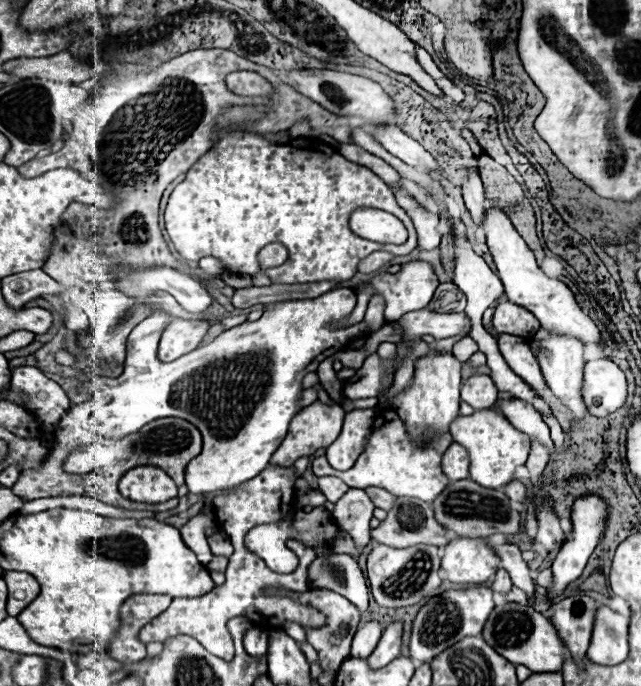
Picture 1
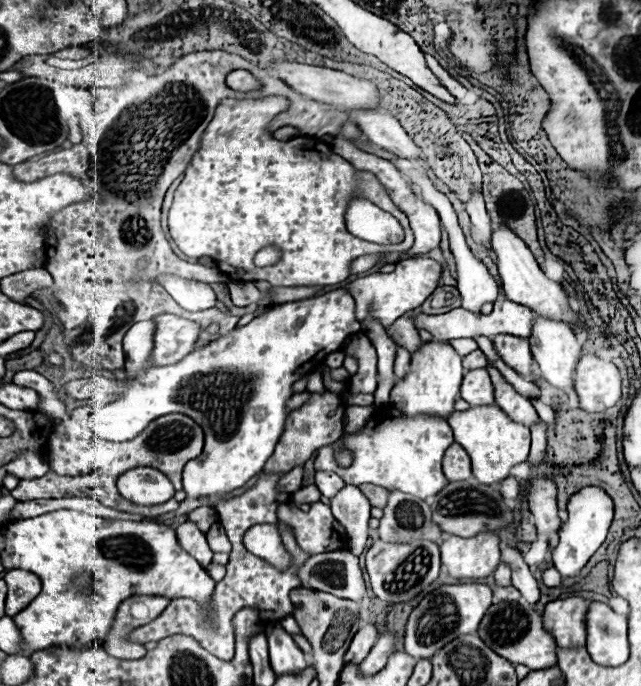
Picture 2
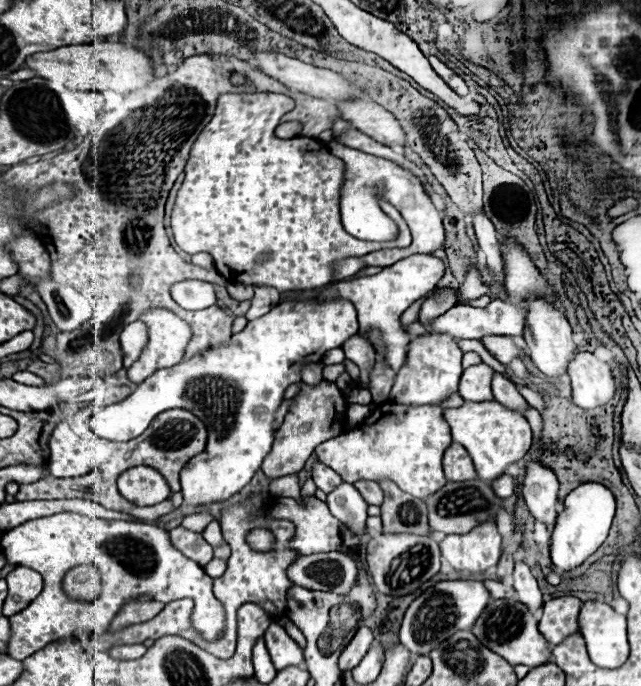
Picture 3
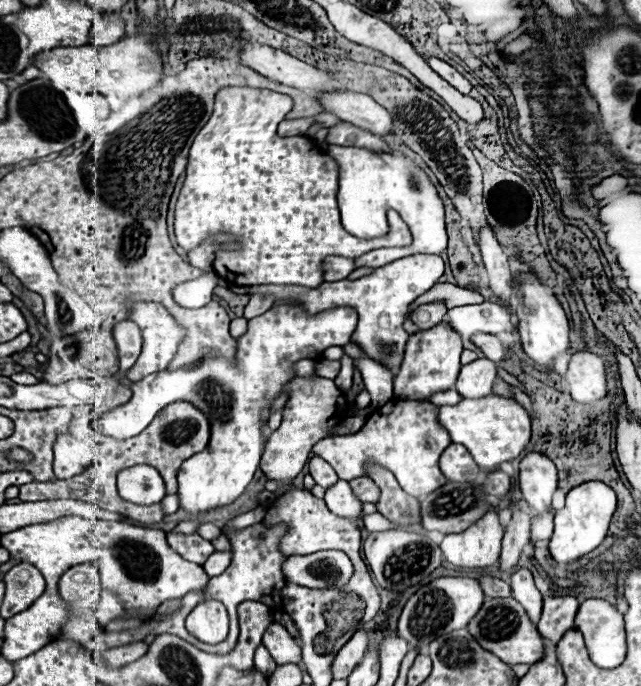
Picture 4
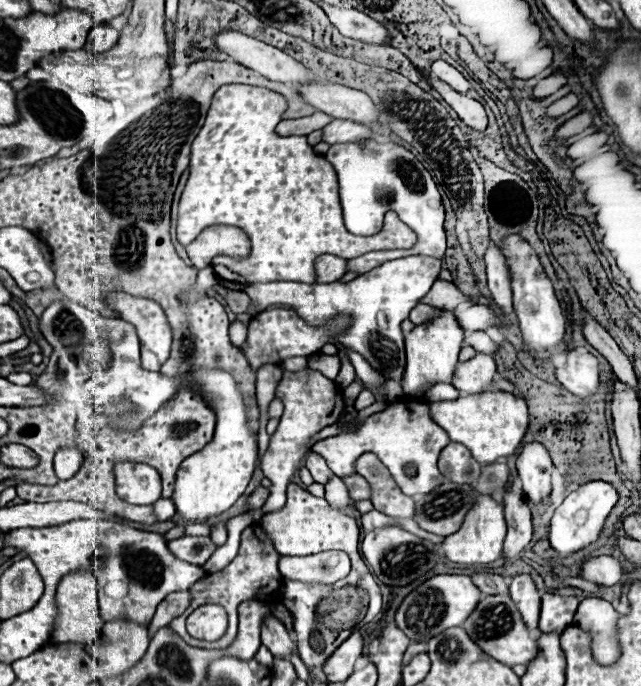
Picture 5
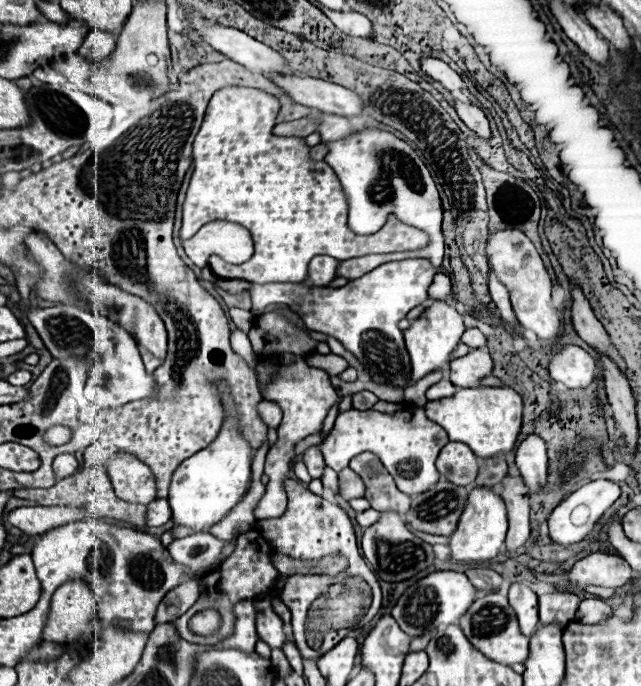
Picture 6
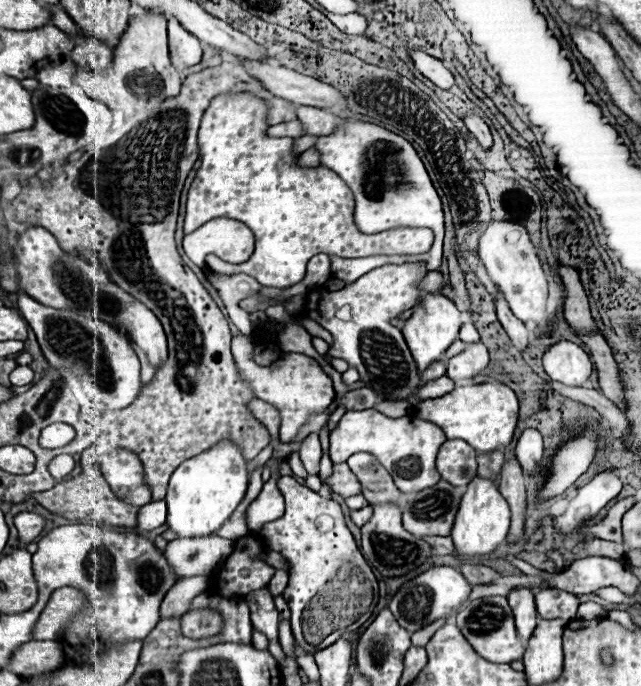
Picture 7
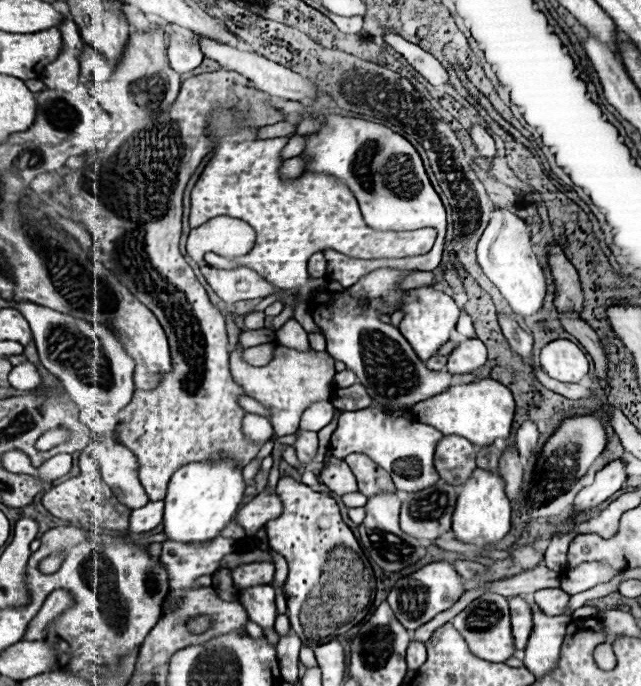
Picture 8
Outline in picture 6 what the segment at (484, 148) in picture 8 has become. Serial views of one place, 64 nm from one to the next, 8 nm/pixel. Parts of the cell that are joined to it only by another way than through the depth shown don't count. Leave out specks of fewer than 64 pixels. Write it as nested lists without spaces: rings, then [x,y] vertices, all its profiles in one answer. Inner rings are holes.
[[[456,100],[454,102],[454,110],[458,112],[460,120],[474,130],[480,138],[488,140],[490,138],[490,126],[488,126],[488,118],[484,114],[484,110],[472,102],[464,102],[464,100]]]

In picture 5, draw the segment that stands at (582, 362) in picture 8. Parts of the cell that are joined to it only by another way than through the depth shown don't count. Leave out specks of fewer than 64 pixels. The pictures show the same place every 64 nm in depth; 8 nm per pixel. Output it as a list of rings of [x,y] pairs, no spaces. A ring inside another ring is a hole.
[[[584,350],[568,352],[566,368],[556,370],[558,380],[566,390],[580,398],[588,398],[600,388],[600,362]]]

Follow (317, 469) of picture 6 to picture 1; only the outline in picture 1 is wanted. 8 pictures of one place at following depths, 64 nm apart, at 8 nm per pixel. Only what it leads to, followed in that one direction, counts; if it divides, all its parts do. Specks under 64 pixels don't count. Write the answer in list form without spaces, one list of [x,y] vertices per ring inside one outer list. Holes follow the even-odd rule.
[[[318,478],[318,484],[320,484],[320,492],[332,504],[336,504],[350,490],[350,486],[344,486],[344,482],[340,482],[338,478]]]

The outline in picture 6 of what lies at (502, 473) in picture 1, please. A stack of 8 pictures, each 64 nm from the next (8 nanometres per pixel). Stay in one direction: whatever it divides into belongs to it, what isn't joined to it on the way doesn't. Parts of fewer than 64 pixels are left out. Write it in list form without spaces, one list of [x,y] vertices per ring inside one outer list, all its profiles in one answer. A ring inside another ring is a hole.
[[[510,388],[458,390],[452,398],[426,402],[426,416],[442,426],[452,442],[464,442],[478,458],[494,458],[510,452],[522,428],[522,398]]]

